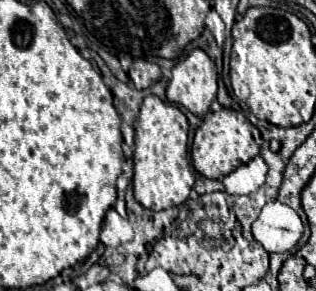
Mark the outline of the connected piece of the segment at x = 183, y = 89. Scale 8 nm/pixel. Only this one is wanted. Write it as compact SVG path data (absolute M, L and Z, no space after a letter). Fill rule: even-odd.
M193 49L187 59L179 61L173 67L173 77L171 77L169 87L167 87L167 99L171 103L183 105L193 115L201 117L209 111L215 97L217 97L217 69L215 69L215 63L211 61L211 57L203 49Z

